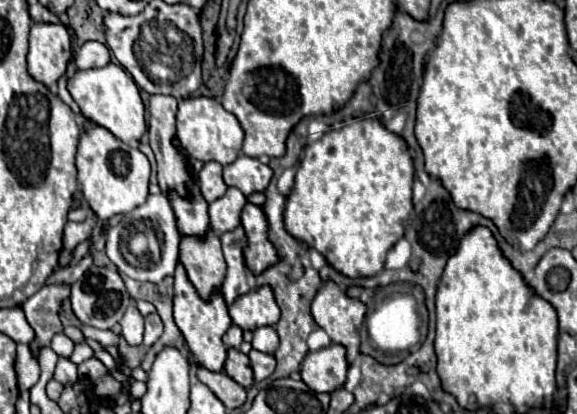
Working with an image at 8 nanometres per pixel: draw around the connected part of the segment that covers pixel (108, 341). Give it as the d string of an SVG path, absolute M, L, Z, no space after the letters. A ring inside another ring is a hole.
M82 325L81 331L86 338L94 339L103 346L118 346L119 337L110 330L99 330L88 325Z

